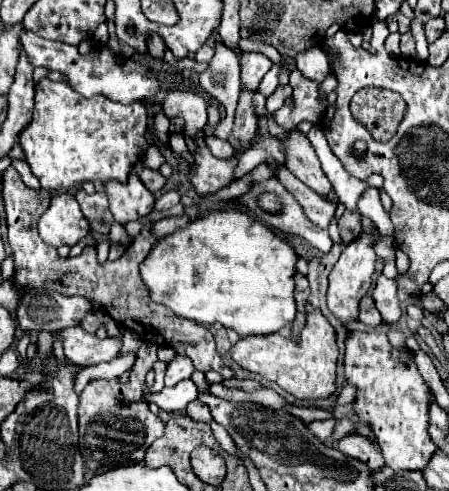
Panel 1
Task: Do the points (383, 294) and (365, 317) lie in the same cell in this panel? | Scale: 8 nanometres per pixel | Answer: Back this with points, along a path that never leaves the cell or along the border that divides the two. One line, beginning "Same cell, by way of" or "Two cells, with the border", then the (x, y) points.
Two cells, with the border (370, 293), (372, 299), (374, 300), (374, 303), (376, 304), (376, 309), (378, 309), (378, 311), (380, 311), (381, 313), (384, 326)

